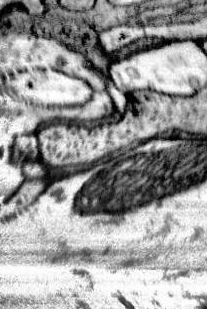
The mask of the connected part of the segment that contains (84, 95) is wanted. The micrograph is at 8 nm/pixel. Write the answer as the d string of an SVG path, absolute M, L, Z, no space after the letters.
M31 71L31 95L21 95L25 103L41 105L41 107L73 107L83 105L91 99L91 87L77 79L69 77L61 71Z

